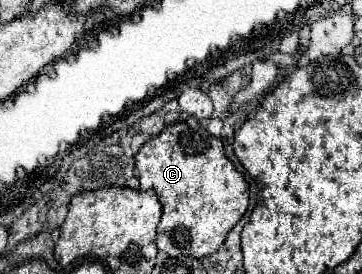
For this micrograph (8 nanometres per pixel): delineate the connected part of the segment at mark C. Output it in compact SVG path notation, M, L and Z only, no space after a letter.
M177 122L167 126L159 136L151 138L143 144L139 154L135 156L137 178L141 182L141 190L155 190L159 202L163 204L163 216L157 226L157 250L167 252L169 256L195 256L205 258L221 248L229 230L243 218L249 206L249 186L243 174L227 160L223 154L221 138L215 138L201 124Z

